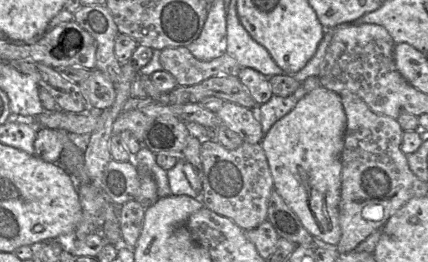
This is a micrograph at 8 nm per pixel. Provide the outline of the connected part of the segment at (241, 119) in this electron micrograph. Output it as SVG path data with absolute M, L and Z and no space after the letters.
M224 101L216 114L221 122L237 133L244 142L257 144L263 140L261 123L255 118L251 109L230 101Z

